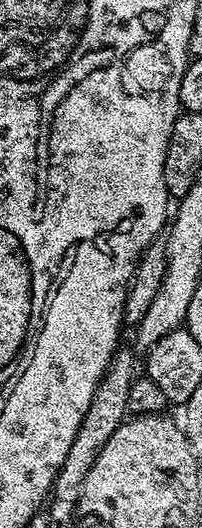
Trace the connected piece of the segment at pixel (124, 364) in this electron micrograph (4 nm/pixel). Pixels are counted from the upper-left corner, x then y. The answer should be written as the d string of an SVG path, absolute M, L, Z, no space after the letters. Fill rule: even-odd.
M117 349L112 363L108 365L108 371L104 373L104 378L94 392L94 400L90 400L90 408L86 408L86 416L82 418L78 436L74 436L70 452L66 452L66 460L52 486L51 502L53 501L52 506L56 510L75 511L79 507L82 484L86 484L86 475L89 474L90 468L94 468L94 460L98 460L102 448L106 448L106 440L110 440L110 436L114 436L114 432L118 432L120 425L129 417L130 384L137 378L138 370L135 356L124 349Z

